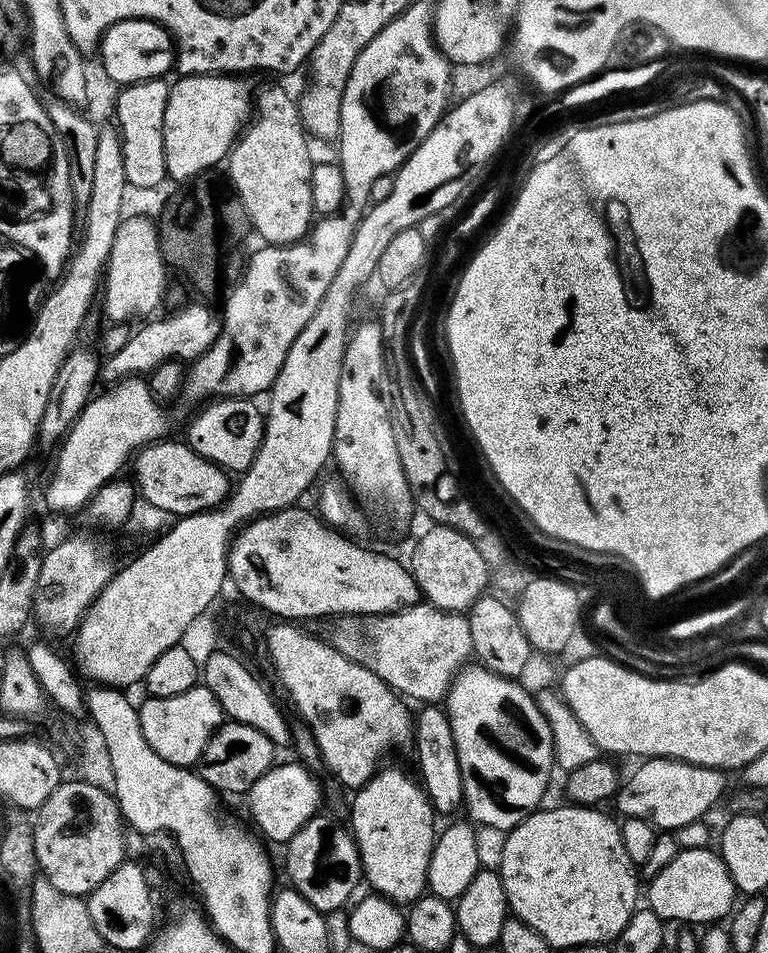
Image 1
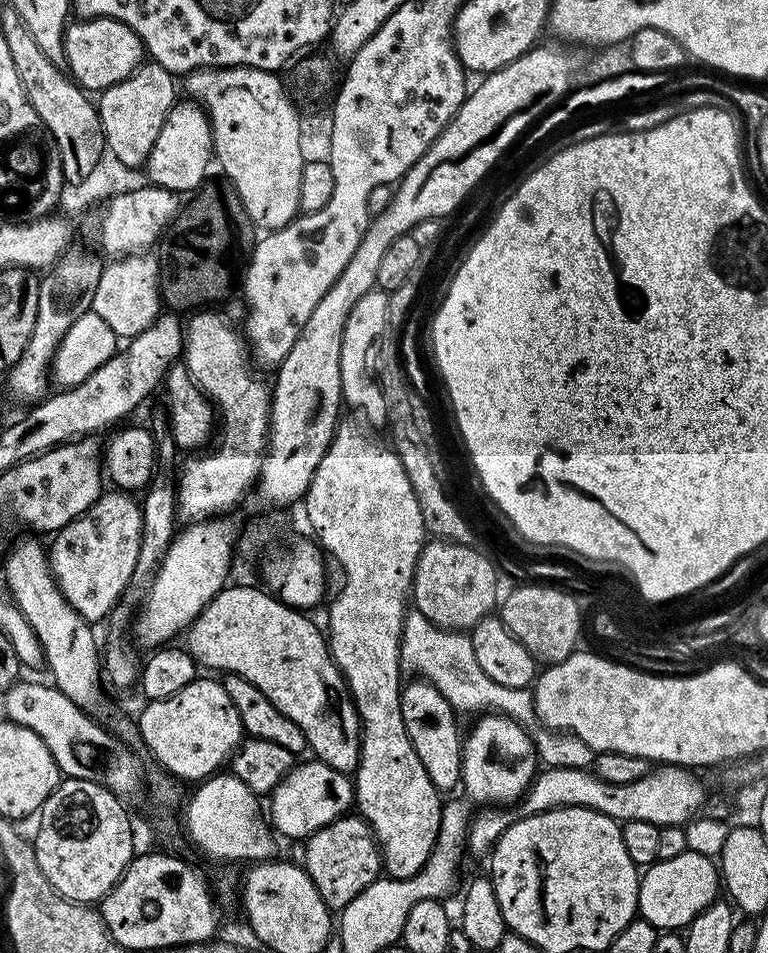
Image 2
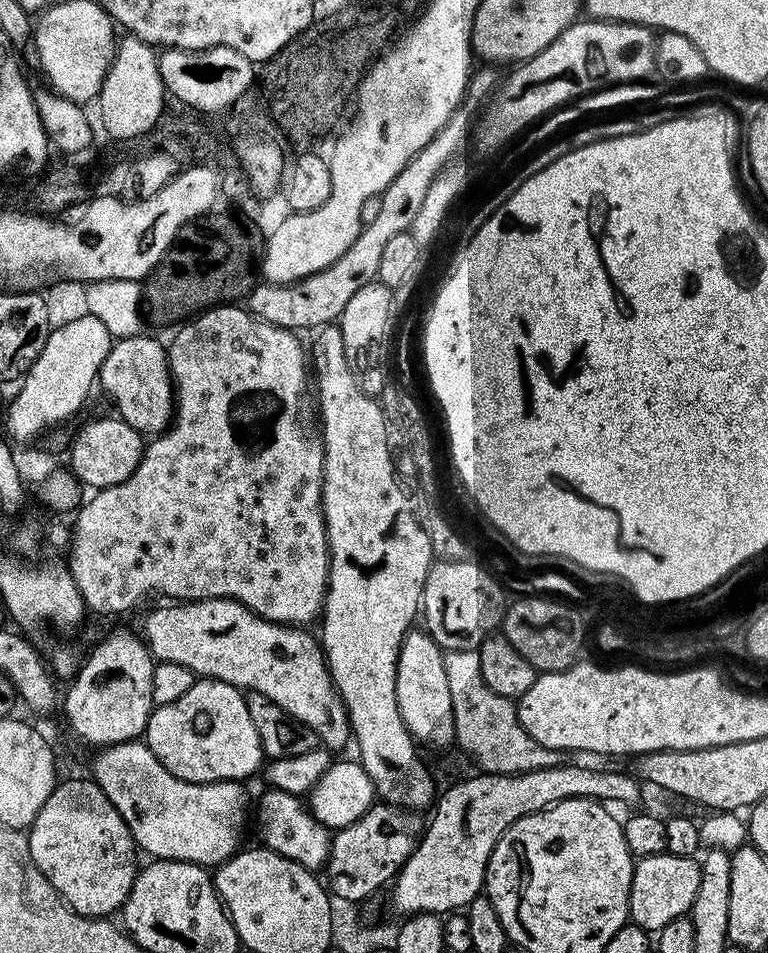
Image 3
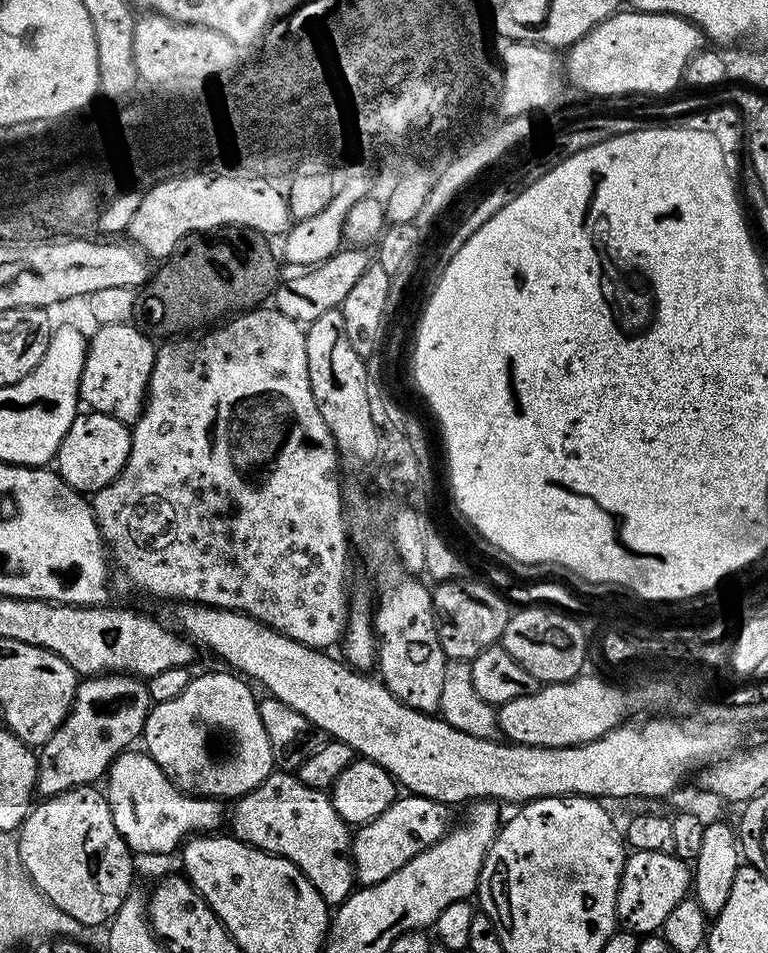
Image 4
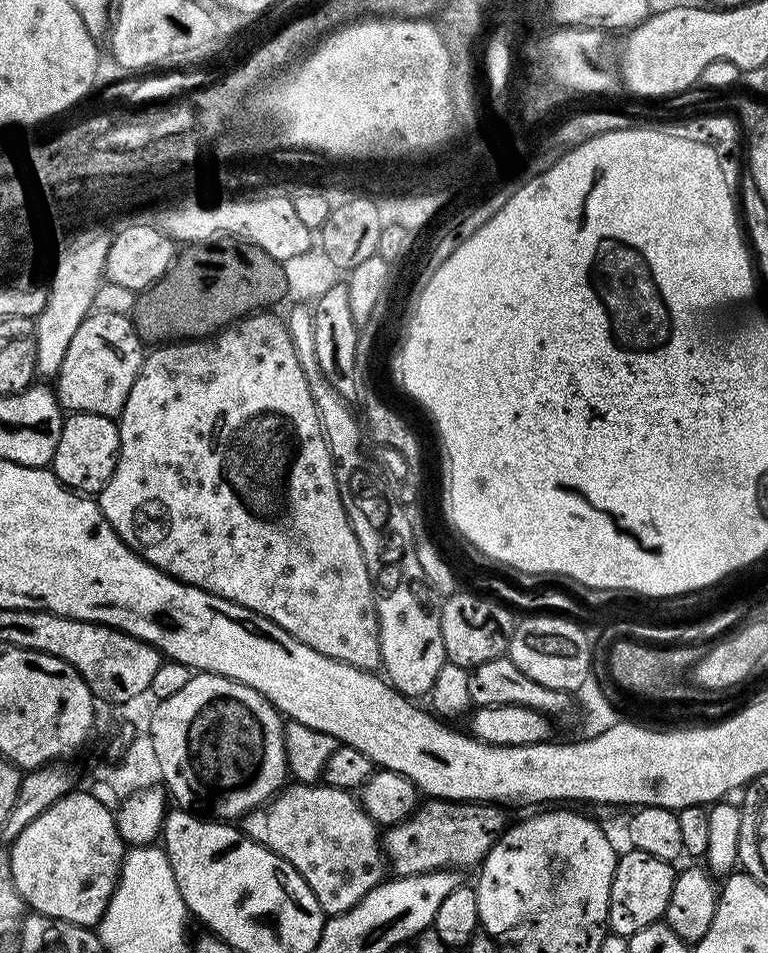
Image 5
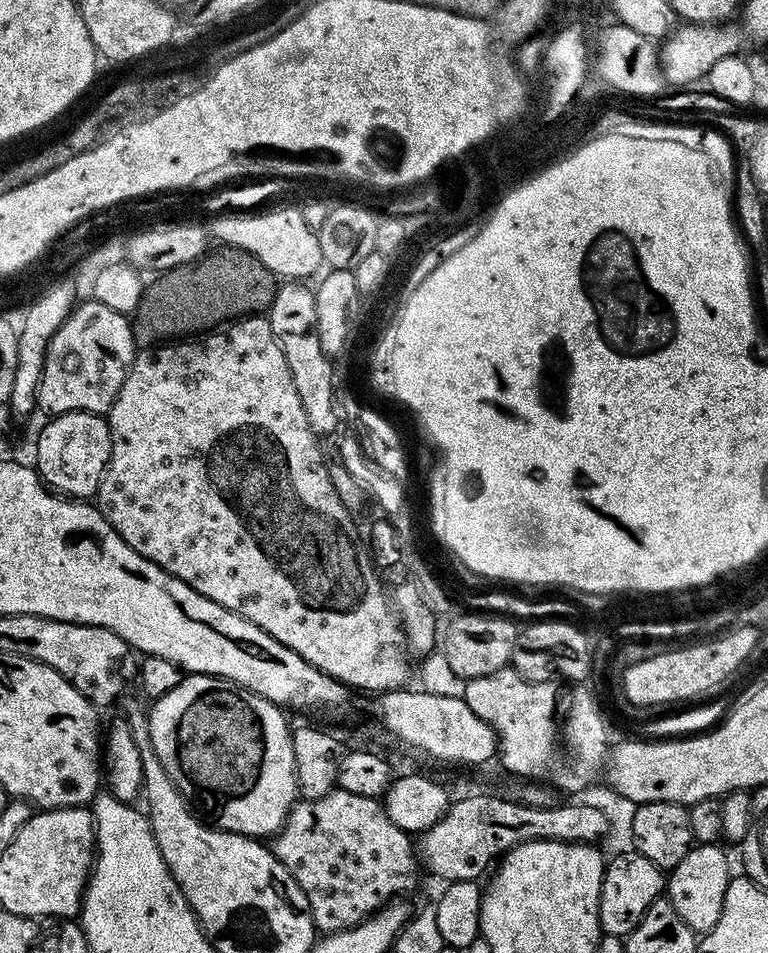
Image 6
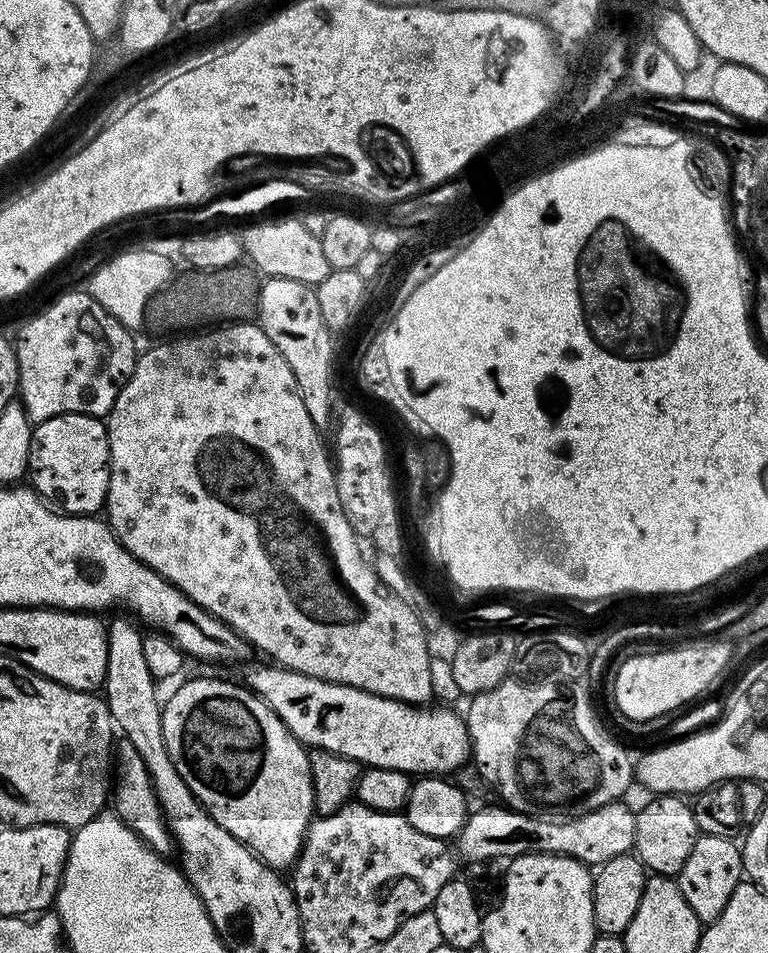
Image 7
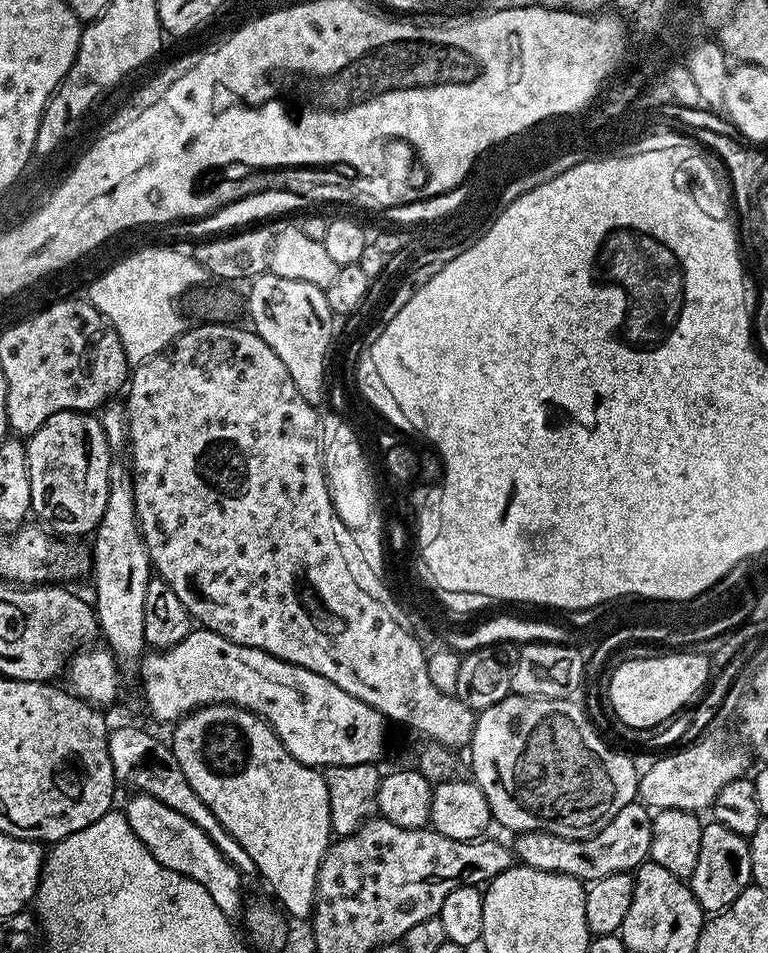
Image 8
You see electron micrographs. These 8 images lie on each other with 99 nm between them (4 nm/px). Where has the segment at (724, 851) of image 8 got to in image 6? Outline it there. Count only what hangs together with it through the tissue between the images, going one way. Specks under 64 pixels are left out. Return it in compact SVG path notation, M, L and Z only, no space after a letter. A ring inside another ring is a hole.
M696 844L666 876L666 898L670 906L674 906L678 918L697 934L714 930L714 922L718 922L722 914L722 902L730 879L728 856L722 849L720 844Z

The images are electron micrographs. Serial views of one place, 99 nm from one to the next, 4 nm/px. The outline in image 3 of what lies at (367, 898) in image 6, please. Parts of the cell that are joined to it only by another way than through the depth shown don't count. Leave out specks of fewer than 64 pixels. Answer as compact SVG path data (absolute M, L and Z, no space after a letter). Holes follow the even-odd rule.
M265 787L263 791L264 793L261 794L260 801L258 801L257 804L255 801L255 804L254 804L254 810L256 806L256 832L258 835L260 835L259 843L263 845L263 847L271 850L272 852L277 852L278 854L282 854L282 858L290 858L294 862L298 862L304 868L307 868L309 870L323 869L325 865L327 865L328 851L330 850L330 846L332 845L329 829L322 827L321 824L319 824L317 820L314 819L314 817L312 817L311 812L308 811L307 803L305 803L305 801L301 799L301 797L295 796L294 794L286 794L282 790L278 790L277 788Z

